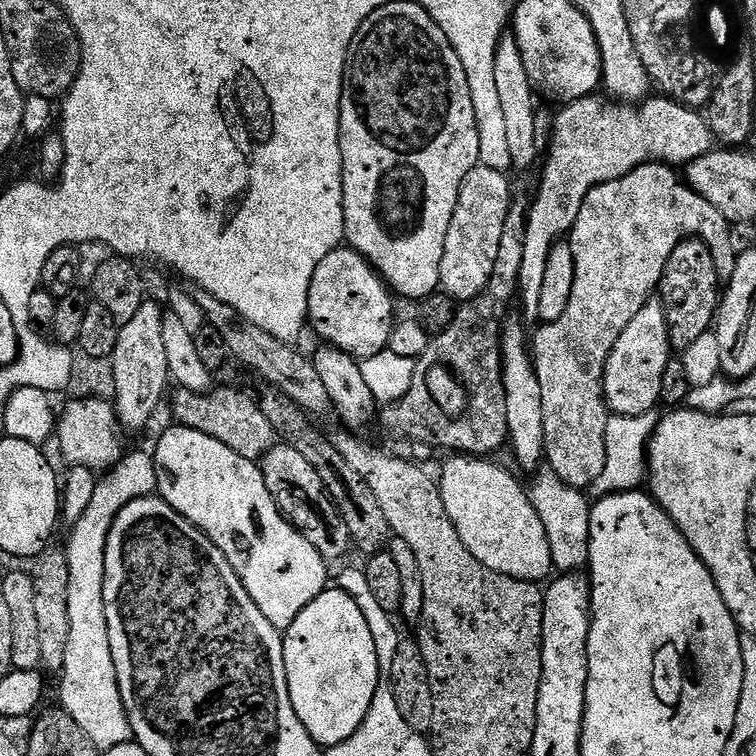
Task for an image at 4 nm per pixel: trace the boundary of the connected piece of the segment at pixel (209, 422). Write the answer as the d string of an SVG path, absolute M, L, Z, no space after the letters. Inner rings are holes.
M185 388L176 390L176 393L173 391L170 404L172 400L175 423L182 428L193 428L202 434L210 434L210 438L218 438L218 442L230 446L234 454L242 454L242 458L263 461L264 455L278 440L274 426L270 426L266 414L255 399L252 401L246 393L236 388L218 388L207 392L191 392Z

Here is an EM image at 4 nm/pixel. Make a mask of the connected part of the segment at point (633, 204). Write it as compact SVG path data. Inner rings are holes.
M643 164L635 168L630 174L626 174L614 182L606 182L602 186L590 190L590 194L586 194L586 202L582 202L582 210L578 210L578 218L574 222L570 233L570 243L574 254L574 286L571 291L570 302L567 303L566 310L563 311L560 318L556 321L541 323L535 329L535 331L537 330L536 336L534 332L534 337L530 344L536 365L536 373L538 374L538 382L542 386L542 419L544 425L546 425L546 434L544 435L546 464L552 474L560 478L562 482L569 484L572 488L591 489L594 478L598 478L598 474L602 474L602 466L606 466L606 424L610 415L608 403L604 397L606 358L610 358L610 350L614 350L614 342L618 342L618 334L622 334L622 330L626 330L626 326L630 326L631 320L638 315L638 310L642 310L642 306L646 306L646 302L653 299L654 293L659 289L662 274L666 270L666 262L670 258L670 254L674 254L674 246L678 246L683 240L693 238L702 240L714 258L714 266L717 274L720 275L721 281L727 282L730 276L734 274L738 247L736 248L735 242L732 241L733 225L728 223L725 216L718 214L718 210L714 210L714 206L710 206L710 202L706 202L706 198L702 198L702 194L695 192L682 179L681 173L679 176L676 172L679 171L667 164Z

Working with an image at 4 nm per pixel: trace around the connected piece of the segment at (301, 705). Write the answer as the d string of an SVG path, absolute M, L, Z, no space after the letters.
M328 586L283 633L284 665L290 690L290 702L294 706L294 714L298 714L298 722L306 726L310 738L325 749L346 742L362 726L366 714L370 710L370 702L374 702L374 694L382 682L378 654L374 650L374 637L370 634L370 626L366 626L366 614L358 610L358 602L350 598L339 586Z

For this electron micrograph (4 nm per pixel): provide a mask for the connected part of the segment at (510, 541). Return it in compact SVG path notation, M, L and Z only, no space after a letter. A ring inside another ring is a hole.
M456 454L451 459L452 461L445 466L444 473L438 476L438 483L442 502L446 506L446 514L450 514L450 522L454 522L454 530L458 530L458 538L462 538L466 550L470 550L470 554L474 554L474 558L478 558L482 566L498 574L513 576L519 580L547 581L554 572L549 539L526 488L524 490L506 469L491 464L493 462L491 459L477 458L467 454Z

